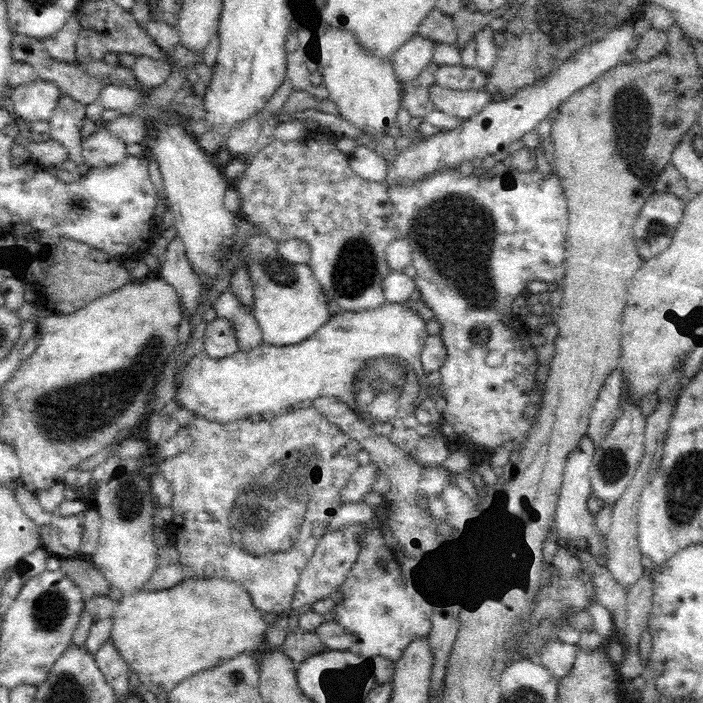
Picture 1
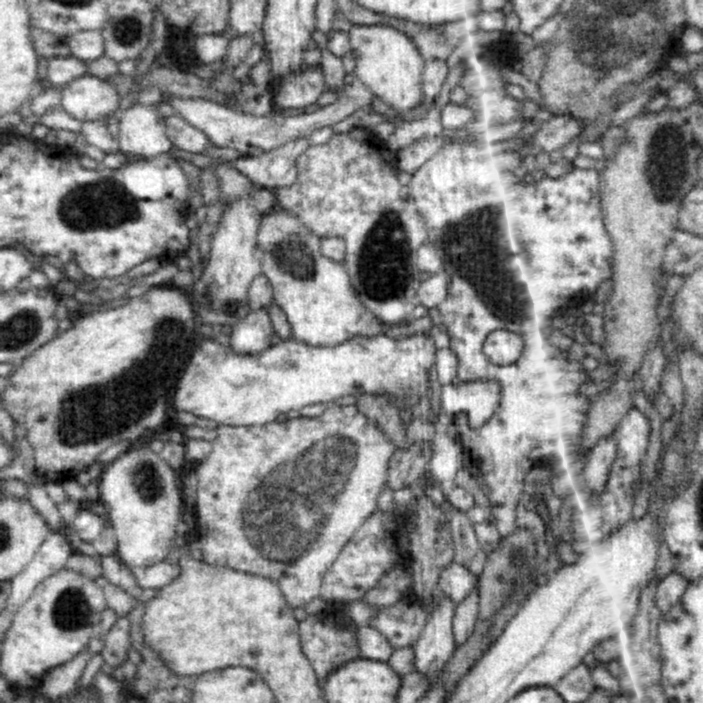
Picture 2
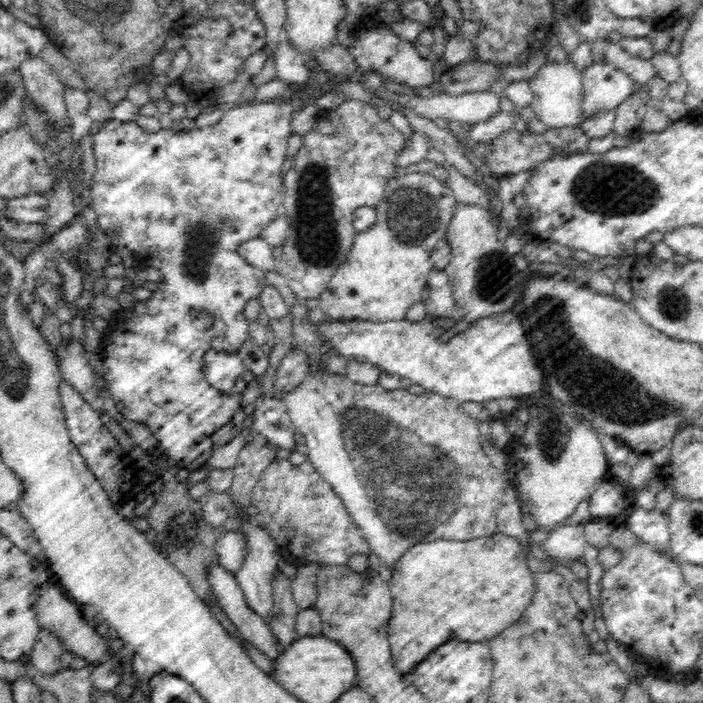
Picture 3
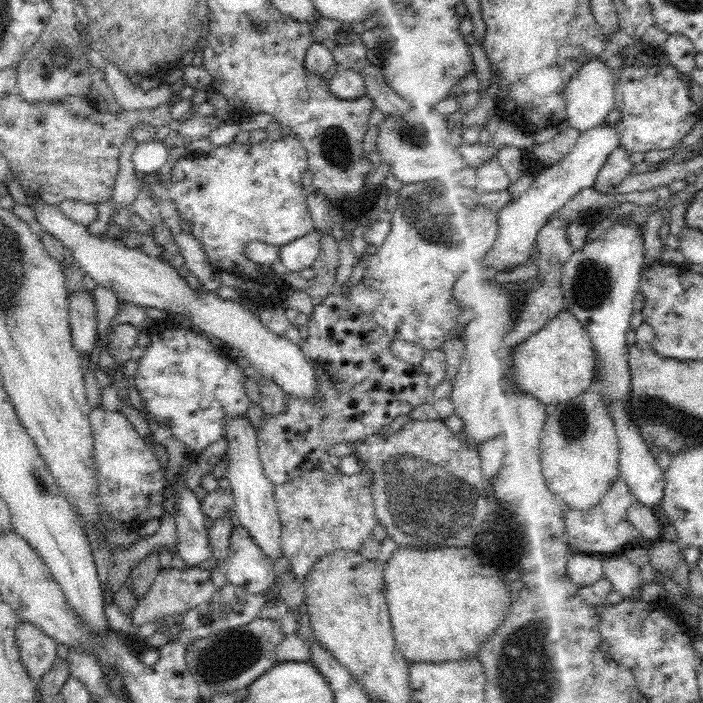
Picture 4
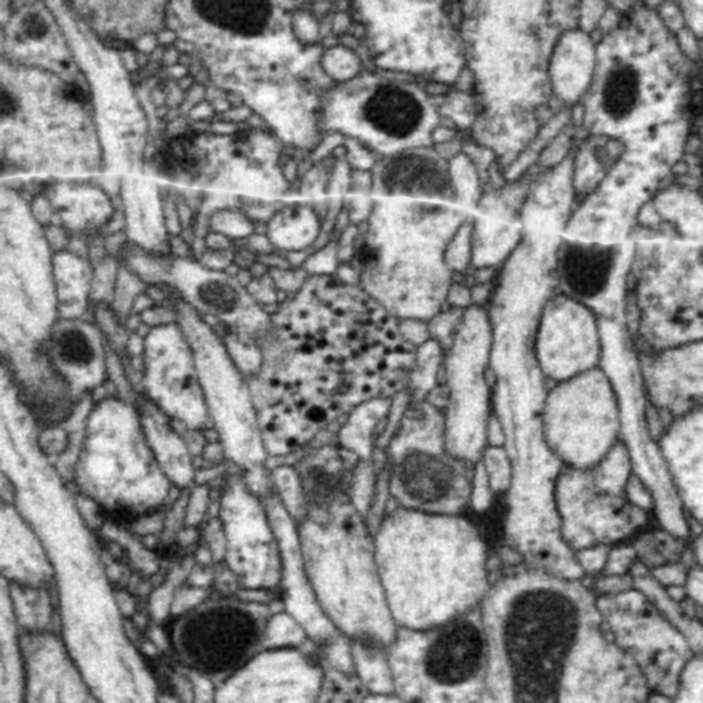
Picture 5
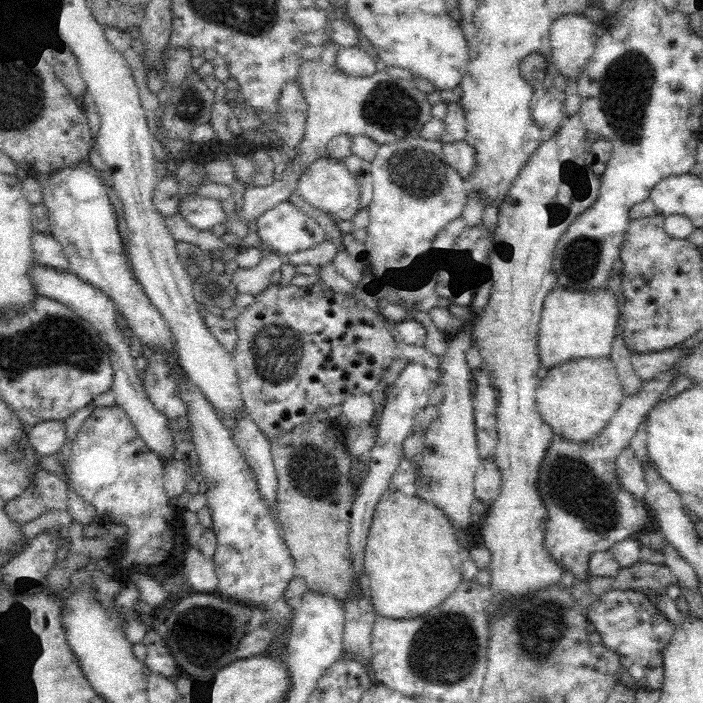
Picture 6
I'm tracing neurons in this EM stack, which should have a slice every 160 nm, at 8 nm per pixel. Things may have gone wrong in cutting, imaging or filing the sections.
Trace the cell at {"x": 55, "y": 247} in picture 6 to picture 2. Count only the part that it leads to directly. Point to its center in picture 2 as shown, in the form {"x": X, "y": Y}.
{"x": 595, "y": 473}

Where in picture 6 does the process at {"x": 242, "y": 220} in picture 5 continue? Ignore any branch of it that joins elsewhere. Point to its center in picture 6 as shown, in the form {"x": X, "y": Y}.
{"x": 206, "y": 214}

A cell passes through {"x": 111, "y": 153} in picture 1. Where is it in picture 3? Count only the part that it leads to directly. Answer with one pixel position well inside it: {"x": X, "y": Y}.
{"x": 558, "y": 90}

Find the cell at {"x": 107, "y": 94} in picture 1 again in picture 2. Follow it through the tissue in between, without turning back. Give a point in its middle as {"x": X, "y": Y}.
{"x": 226, "y": 129}

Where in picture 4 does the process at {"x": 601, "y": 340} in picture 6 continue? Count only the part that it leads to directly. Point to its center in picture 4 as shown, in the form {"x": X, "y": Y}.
{"x": 555, "y": 365}

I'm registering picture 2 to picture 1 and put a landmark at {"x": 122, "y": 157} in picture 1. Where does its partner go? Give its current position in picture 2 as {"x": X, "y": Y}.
{"x": 153, "y": 157}

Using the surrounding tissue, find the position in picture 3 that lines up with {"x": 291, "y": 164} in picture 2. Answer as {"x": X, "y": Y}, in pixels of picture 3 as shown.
{"x": 414, "y": 142}

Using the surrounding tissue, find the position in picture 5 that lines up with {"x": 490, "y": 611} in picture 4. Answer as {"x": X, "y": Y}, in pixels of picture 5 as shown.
{"x": 492, "y": 588}

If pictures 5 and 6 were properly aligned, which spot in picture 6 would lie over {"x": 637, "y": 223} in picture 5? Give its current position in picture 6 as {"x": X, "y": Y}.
{"x": 642, "y": 223}

